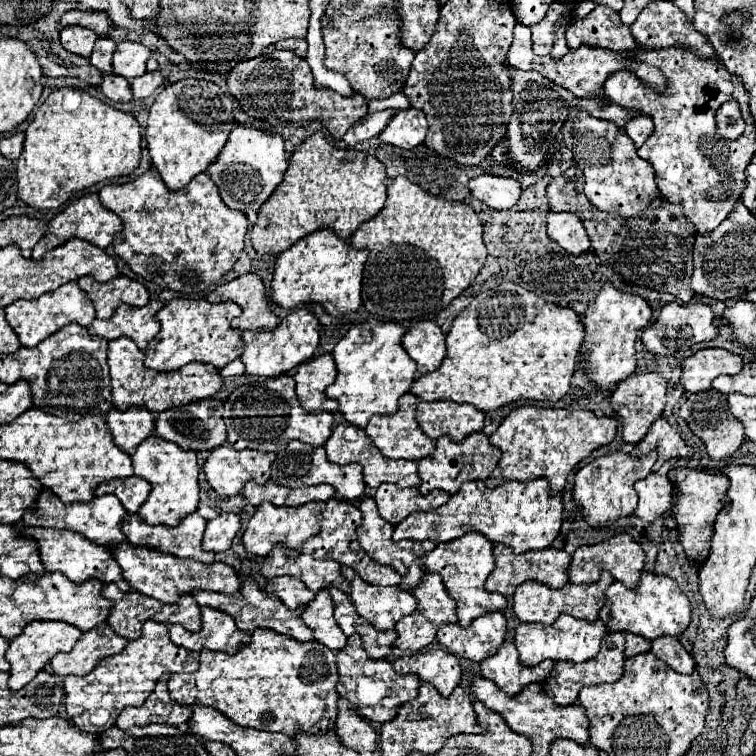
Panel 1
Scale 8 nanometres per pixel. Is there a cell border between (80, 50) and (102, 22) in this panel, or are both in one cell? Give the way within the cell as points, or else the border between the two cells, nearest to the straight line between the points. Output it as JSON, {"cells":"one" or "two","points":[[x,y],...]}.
{"cells":"two","points":[[60,31],[69,26],[83,26],[83,28],[89,28],[89,30],[98,34],[98,37]]}

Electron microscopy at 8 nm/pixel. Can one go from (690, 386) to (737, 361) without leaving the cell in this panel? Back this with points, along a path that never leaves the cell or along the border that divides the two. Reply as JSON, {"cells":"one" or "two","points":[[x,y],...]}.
{"cells":"one","points":[[712,370]]}

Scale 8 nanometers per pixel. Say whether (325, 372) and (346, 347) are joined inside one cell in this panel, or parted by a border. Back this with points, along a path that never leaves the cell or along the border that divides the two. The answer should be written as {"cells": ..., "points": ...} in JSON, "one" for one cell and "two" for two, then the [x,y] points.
{"cells":"two","points":[[331,354],[336,364],[337,375],[335,381],[325,390],[325,396],[328,396],[329,398],[332,398],[334,401],[338,402],[337,411]]}

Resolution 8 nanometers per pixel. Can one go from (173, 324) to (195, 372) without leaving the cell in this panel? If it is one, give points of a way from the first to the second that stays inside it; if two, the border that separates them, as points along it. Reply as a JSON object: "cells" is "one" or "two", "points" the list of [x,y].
{"cells":"two","points":[[144,351],[144,365],[157,372],[177,371],[183,366],[196,361],[210,364],[219,371]]}

